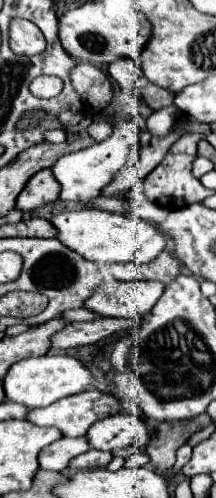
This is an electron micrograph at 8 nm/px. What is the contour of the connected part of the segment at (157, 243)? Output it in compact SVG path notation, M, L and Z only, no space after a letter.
M93 208L83 210L65 210L61 214L55 214L51 218L51 224L57 230L57 240L67 246L69 250L77 252L85 260L97 262L104 282L117 280L111 274L111 264L127 264L127 262L149 262L159 252L163 252L167 244L167 236L153 224L145 222L139 216L127 216L127 214L113 214Z

